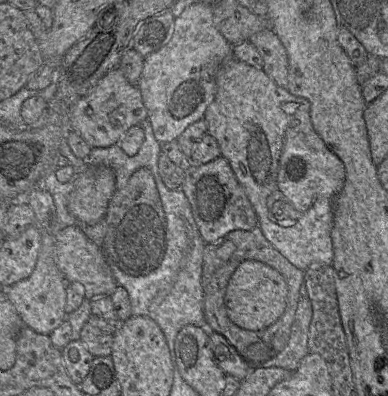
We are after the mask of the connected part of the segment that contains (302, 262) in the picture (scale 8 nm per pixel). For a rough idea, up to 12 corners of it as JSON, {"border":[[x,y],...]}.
{"border":[[231,55],[205,110],[265,238],[332,265],[345,168],[309,101]]}

